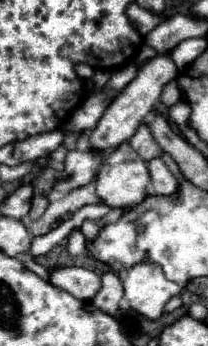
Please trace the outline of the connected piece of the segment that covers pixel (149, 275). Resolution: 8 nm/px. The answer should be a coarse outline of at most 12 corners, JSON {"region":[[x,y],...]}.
{"region":[[159,264],[129,268],[123,290],[135,312],[157,320],[183,286]]}

